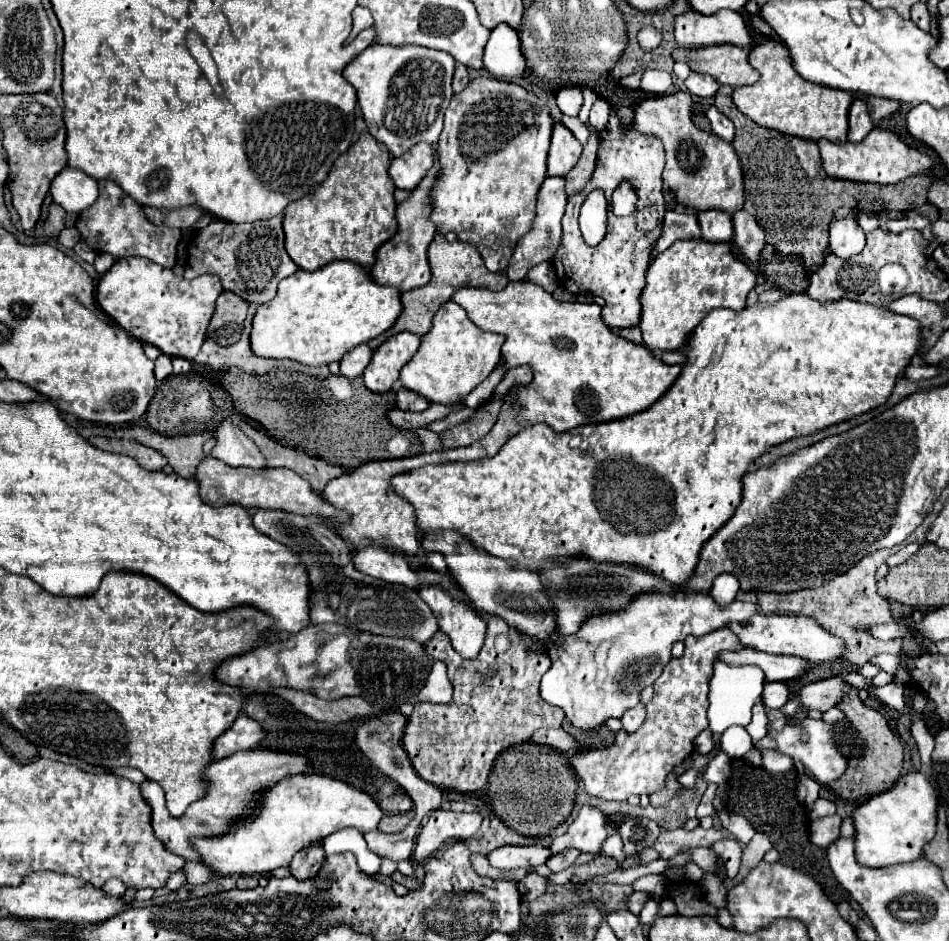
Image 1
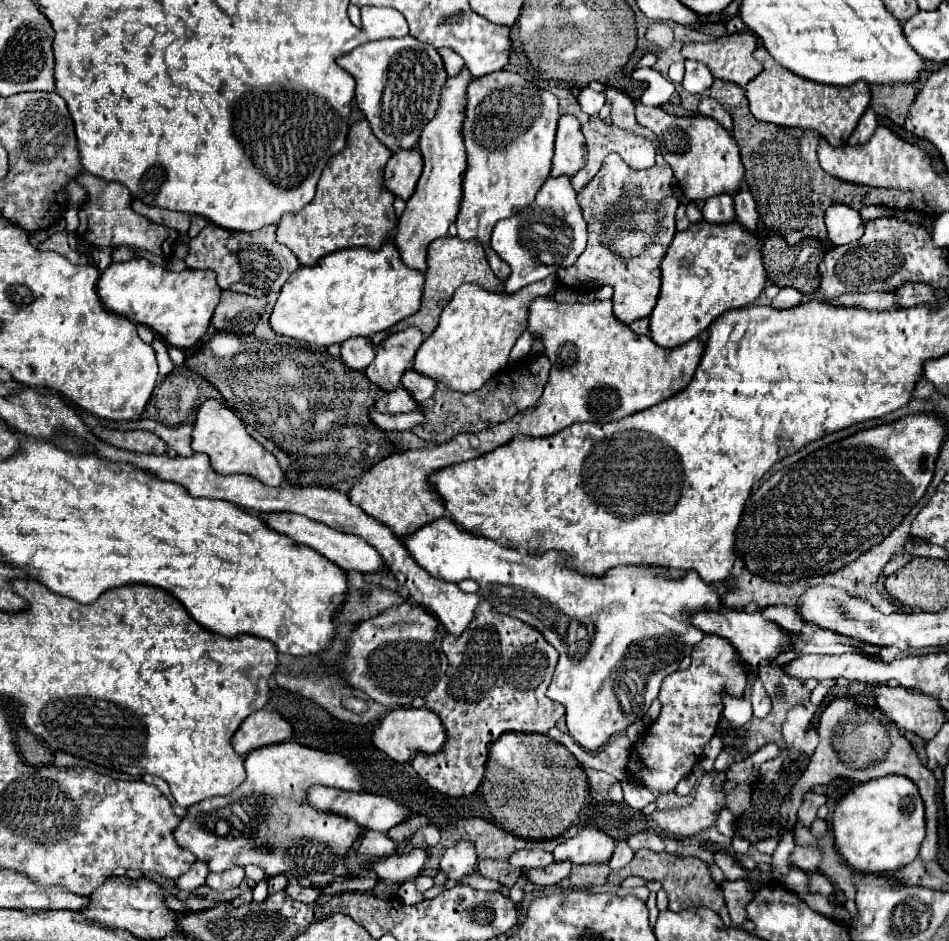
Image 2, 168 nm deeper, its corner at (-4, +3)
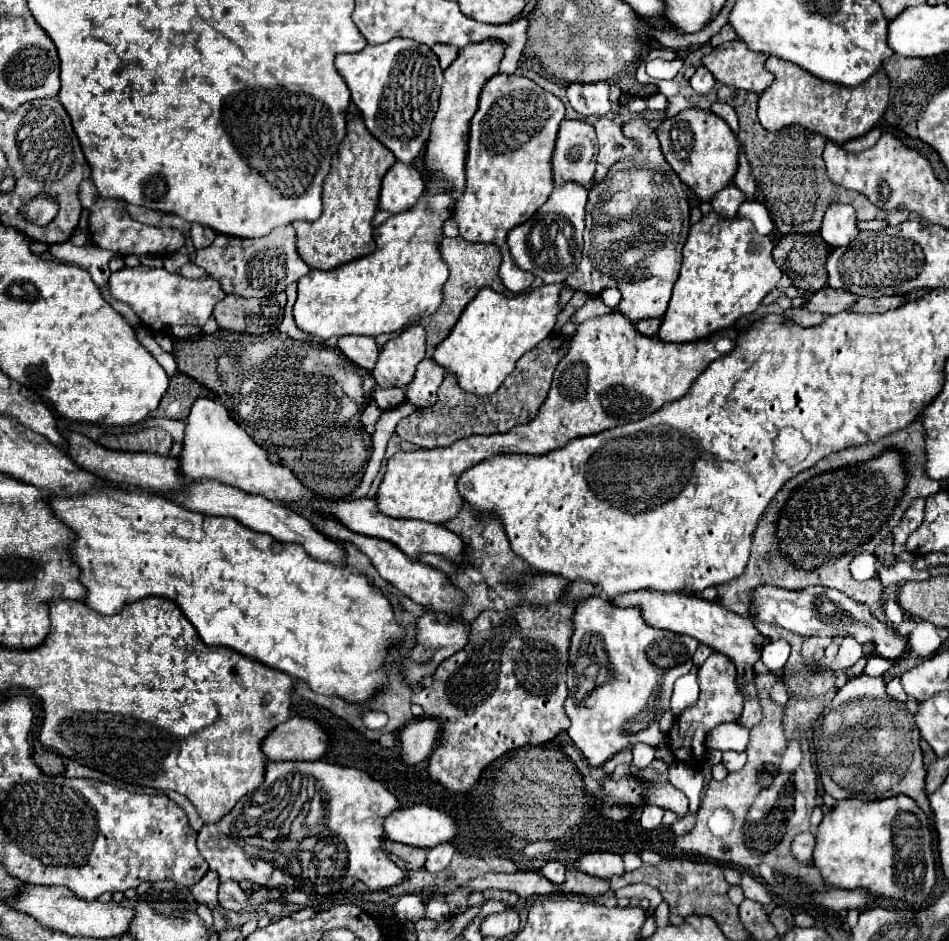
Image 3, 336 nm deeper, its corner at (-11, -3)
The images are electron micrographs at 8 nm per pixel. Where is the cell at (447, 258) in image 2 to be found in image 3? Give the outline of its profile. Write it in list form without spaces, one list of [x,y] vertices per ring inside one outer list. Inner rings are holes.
[[[442,237],[440,241],[440,255],[444,259],[444,263],[448,265],[450,277],[444,283],[444,299],[442,305],[436,309],[436,313],[432,313],[430,317],[424,317],[420,321],[420,325],[426,329],[428,333],[428,345],[436,347],[456,325],[462,309],[474,299],[474,295],[484,289],[484,287],[492,287],[492,289],[504,289],[500,277],[498,277],[498,267],[500,267],[500,253],[498,247],[494,245],[484,245],[484,243],[468,243],[462,237]]]

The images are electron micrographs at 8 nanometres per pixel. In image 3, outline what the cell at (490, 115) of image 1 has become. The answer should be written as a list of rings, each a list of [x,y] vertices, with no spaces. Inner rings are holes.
[[[494,75],[480,93],[480,105],[470,125],[466,157],[466,193],[454,207],[460,237],[470,243],[492,243],[500,249],[500,279],[512,293],[522,293],[534,277],[520,271],[508,251],[506,235],[512,227],[528,221],[554,189],[552,155],[564,103],[540,89],[528,77]]]

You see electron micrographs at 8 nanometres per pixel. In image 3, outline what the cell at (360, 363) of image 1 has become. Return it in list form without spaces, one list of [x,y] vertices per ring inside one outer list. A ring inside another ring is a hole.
[[[346,335],[338,339],[340,351],[354,361],[356,365],[364,367],[366,371],[372,371],[376,361],[378,361],[378,347],[374,337],[356,337],[356,335]]]

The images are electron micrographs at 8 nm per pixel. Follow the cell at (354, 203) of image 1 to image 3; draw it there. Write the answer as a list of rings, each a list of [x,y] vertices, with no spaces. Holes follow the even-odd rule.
[[[356,117],[348,123],[348,133],[332,159],[332,169],[324,181],[324,211],[318,221],[294,221],[296,249],[302,261],[312,269],[334,269],[346,261],[370,255],[376,249],[372,219],[378,211],[380,183],[396,157],[372,137],[364,119]]]

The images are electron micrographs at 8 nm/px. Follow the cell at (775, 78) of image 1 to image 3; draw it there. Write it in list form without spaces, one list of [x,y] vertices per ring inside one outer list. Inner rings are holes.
[[[768,57],[766,69],[776,75],[774,83],[760,93],[758,99],[758,121],[764,129],[780,131],[790,125],[802,125],[808,131],[820,133],[826,139],[844,145],[856,137],[868,133],[884,115],[888,107],[888,89],[890,83],[884,71],[878,71],[860,87],[842,87],[834,83],[826,83],[808,71],[802,71],[798,65],[788,61]]]

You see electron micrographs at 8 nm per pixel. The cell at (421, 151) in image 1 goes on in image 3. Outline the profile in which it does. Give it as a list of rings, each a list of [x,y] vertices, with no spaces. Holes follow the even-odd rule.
[[[396,161],[392,165],[392,169],[384,175],[382,181],[382,191],[380,191],[380,209],[390,211],[390,213],[402,213],[412,209],[418,203],[418,197],[424,193],[424,181],[422,181],[422,173],[414,167],[414,165],[406,165]]]

